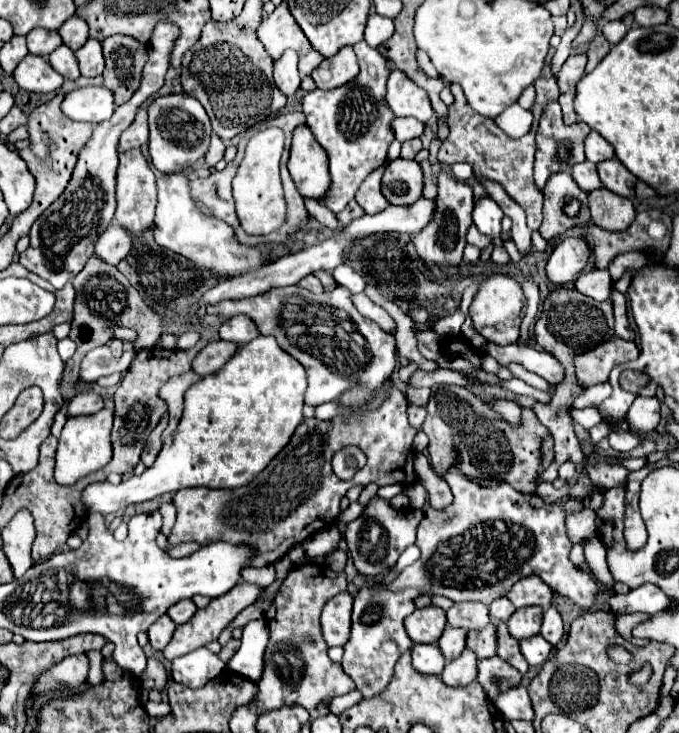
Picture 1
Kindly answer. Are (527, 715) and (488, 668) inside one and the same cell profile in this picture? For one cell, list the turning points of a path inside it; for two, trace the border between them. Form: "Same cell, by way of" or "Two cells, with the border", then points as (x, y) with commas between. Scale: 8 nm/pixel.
Two cells, with the border (493, 701), (496, 699), (496, 696), (499, 696), (503, 691), (508, 691), (509, 689), (512, 689), (513, 687), (518, 687), (520, 684), (524, 683)

